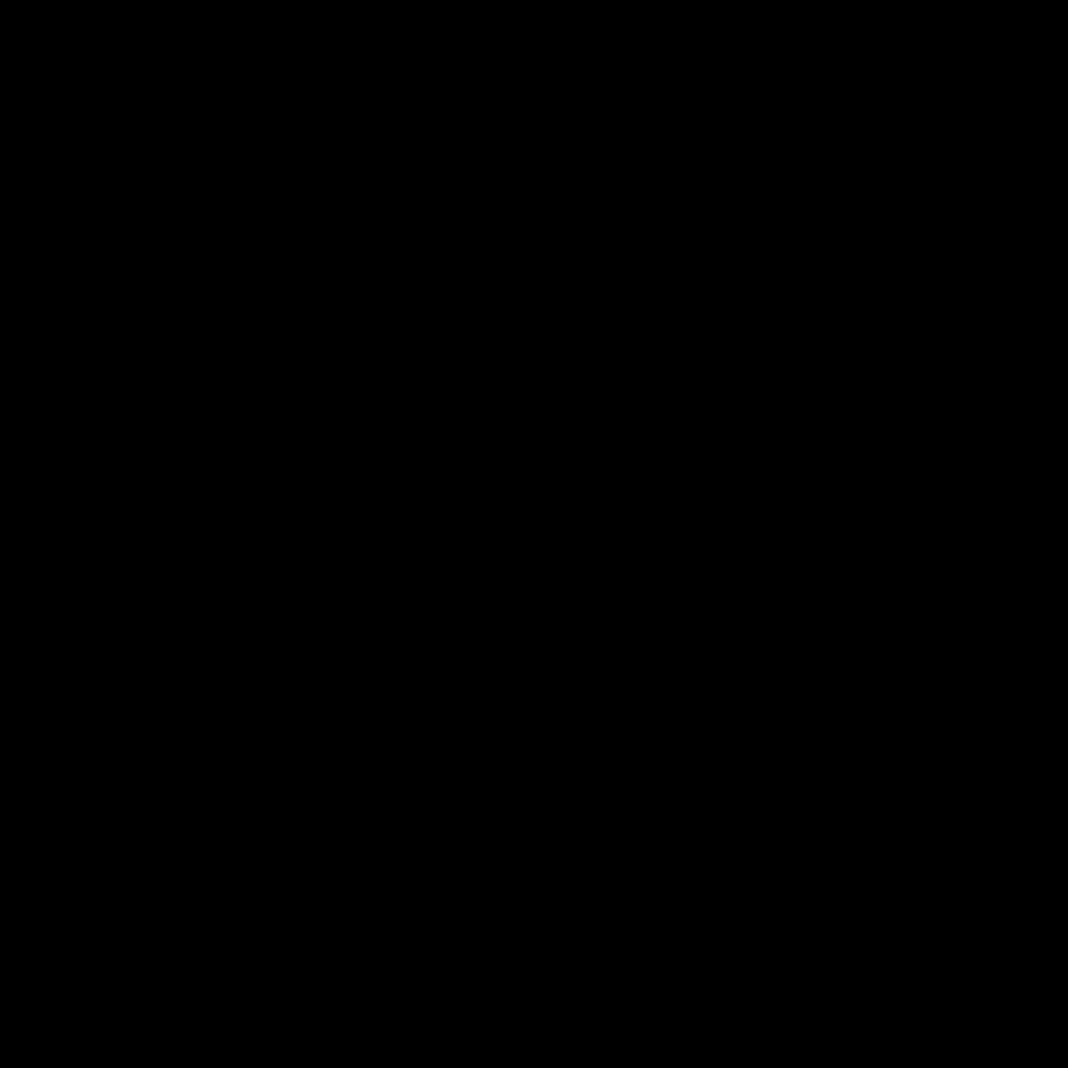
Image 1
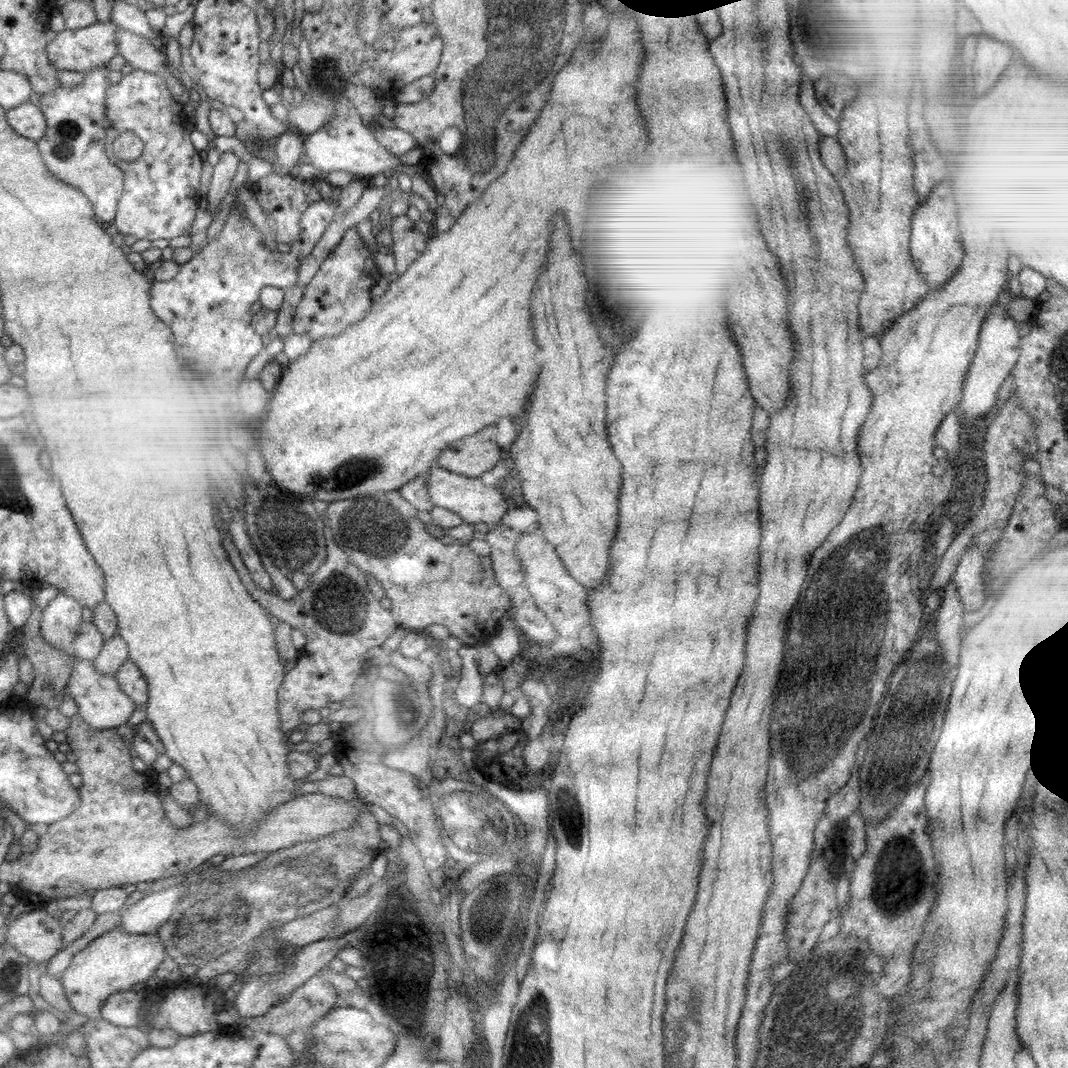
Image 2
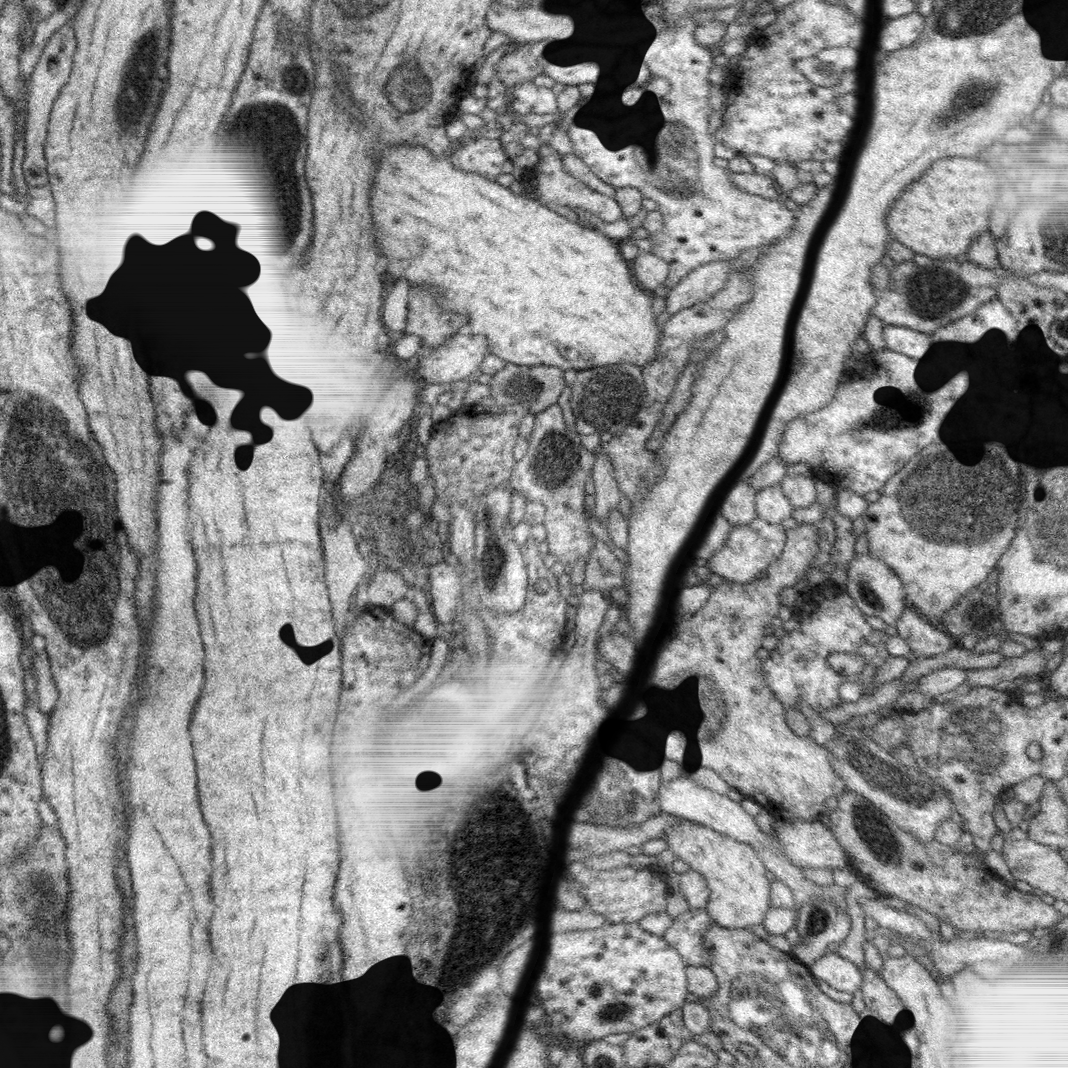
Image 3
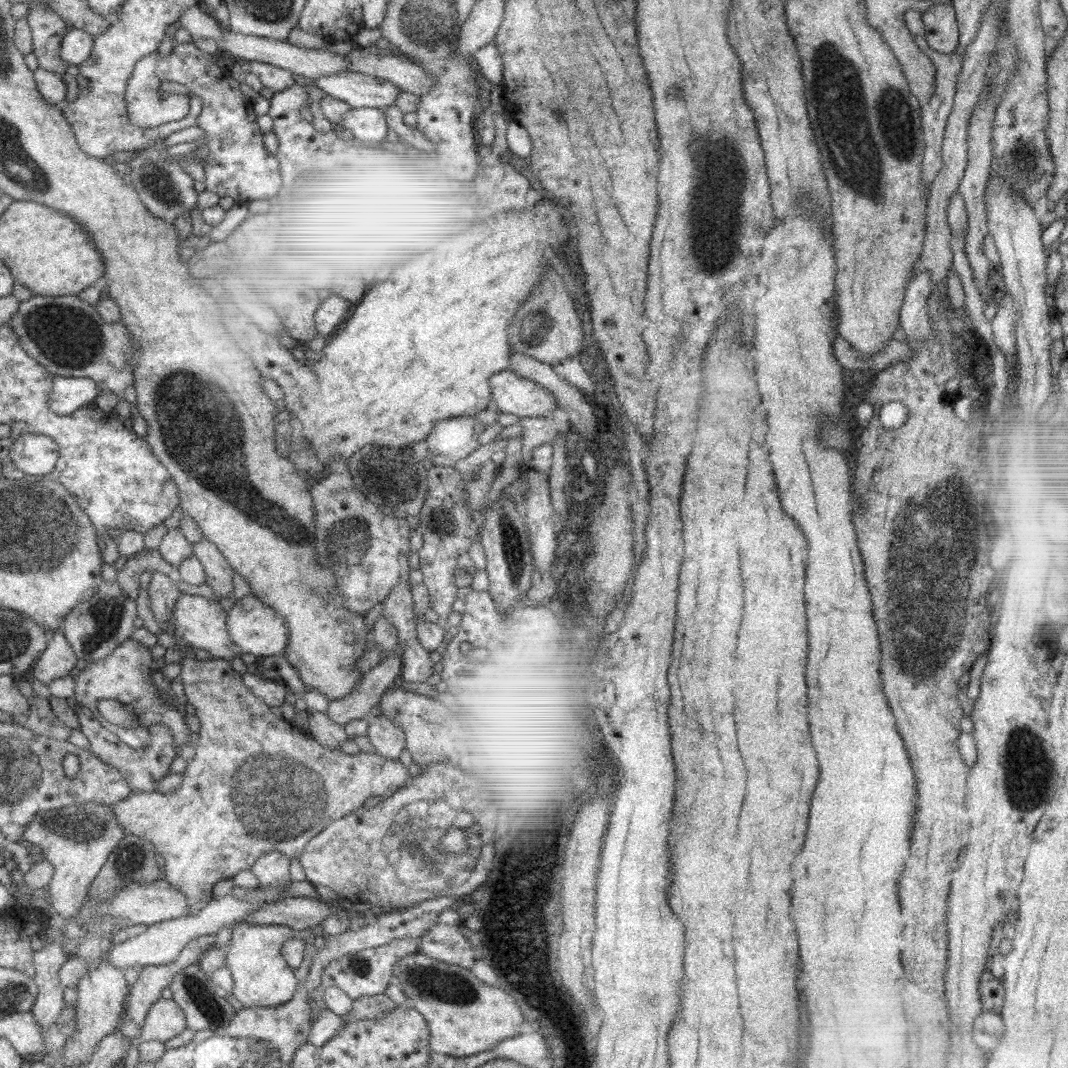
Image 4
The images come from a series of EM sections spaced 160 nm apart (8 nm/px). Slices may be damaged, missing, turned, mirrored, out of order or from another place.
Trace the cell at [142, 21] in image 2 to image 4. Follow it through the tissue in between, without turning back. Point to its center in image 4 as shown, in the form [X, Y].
[101, 124]

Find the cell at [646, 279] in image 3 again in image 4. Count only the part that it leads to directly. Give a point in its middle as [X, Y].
[330, 313]

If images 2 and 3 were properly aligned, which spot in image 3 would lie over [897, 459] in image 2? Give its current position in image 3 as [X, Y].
[18, 314]

